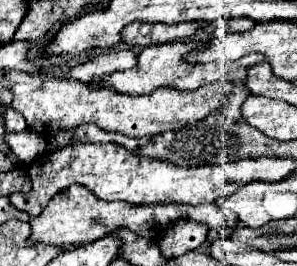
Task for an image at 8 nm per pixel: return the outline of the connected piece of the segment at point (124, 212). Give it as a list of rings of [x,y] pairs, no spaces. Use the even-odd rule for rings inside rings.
[[[71,185],[65,195],[53,197],[47,207],[41,211],[41,215],[33,217],[31,223],[31,235],[29,239],[33,243],[41,245],[53,245],[53,247],[79,247],[85,243],[93,243],[101,239],[103,235],[109,235],[117,227],[129,227],[141,237],[155,237],[157,229],[167,227],[171,221],[181,219],[193,219],[197,223],[205,223],[209,229],[217,227],[229,227],[237,229],[241,227],[241,221],[237,221],[237,215],[217,207],[215,203],[203,203],[203,205],[181,205],[181,203],[157,203],[157,205],[129,205],[121,201],[101,201],[97,199],[89,189],[83,185]]]

